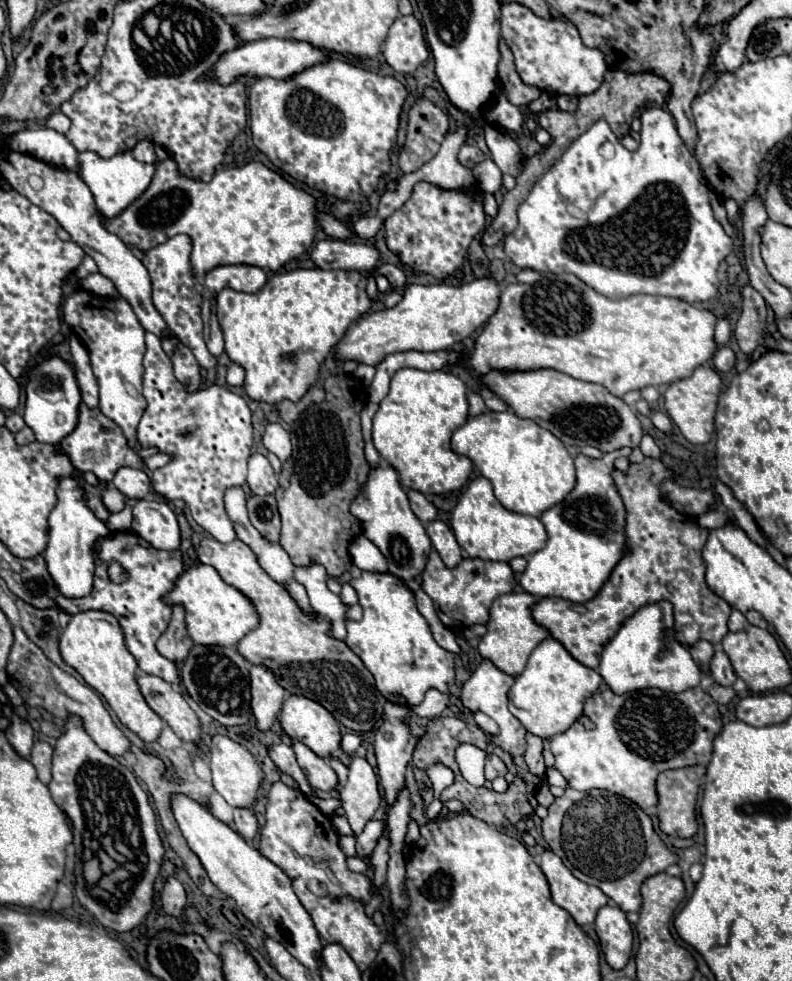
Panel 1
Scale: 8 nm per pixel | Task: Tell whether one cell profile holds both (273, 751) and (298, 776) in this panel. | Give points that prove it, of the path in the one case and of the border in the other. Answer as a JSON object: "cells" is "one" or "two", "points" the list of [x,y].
{"cells":"one","points":[[285,767]]}

